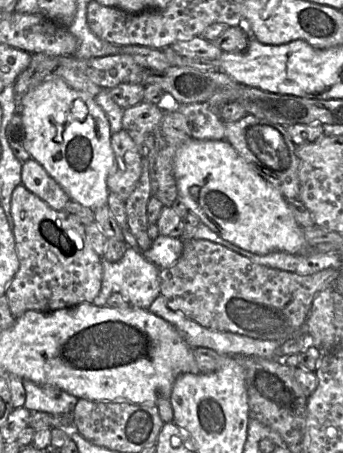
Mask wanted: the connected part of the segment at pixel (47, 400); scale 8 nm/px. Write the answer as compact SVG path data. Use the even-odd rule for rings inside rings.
M22 379L26 391L23 407L30 411L47 412L54 415L71 415L76 406L77 397L52 385L36 384Z

